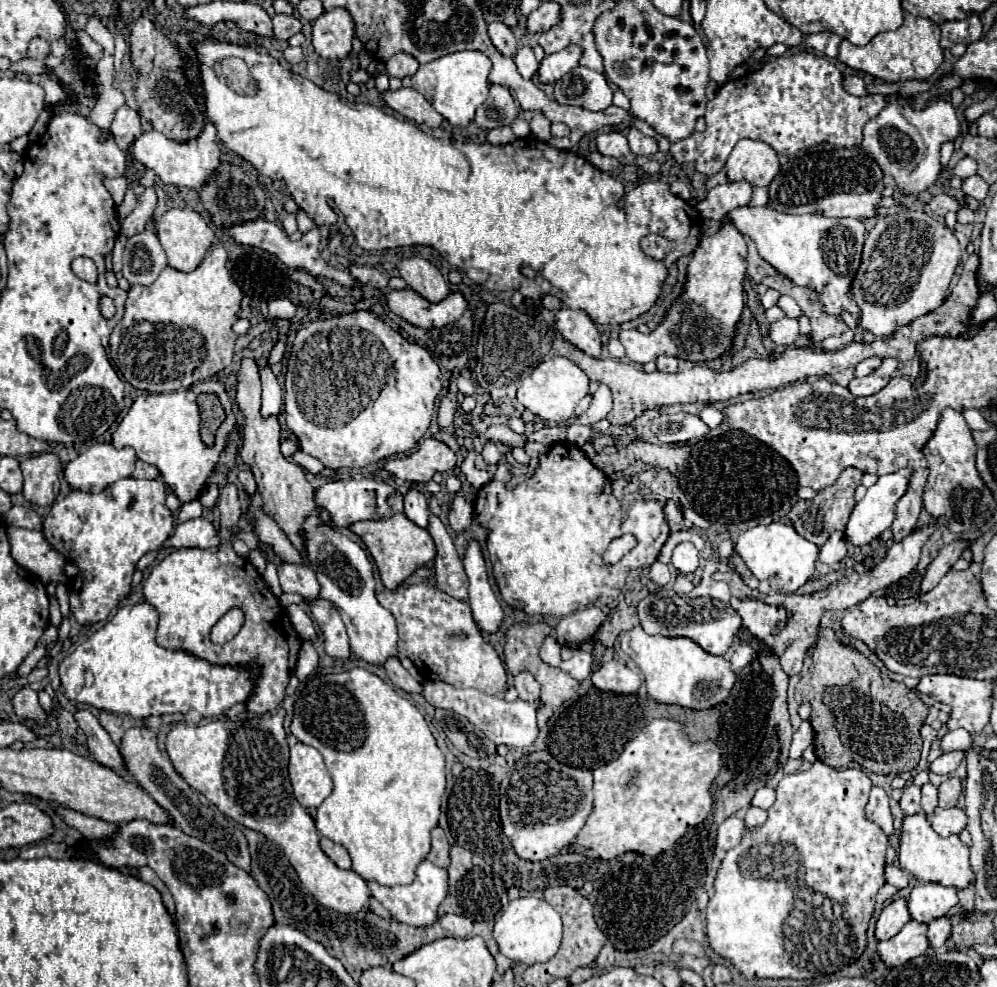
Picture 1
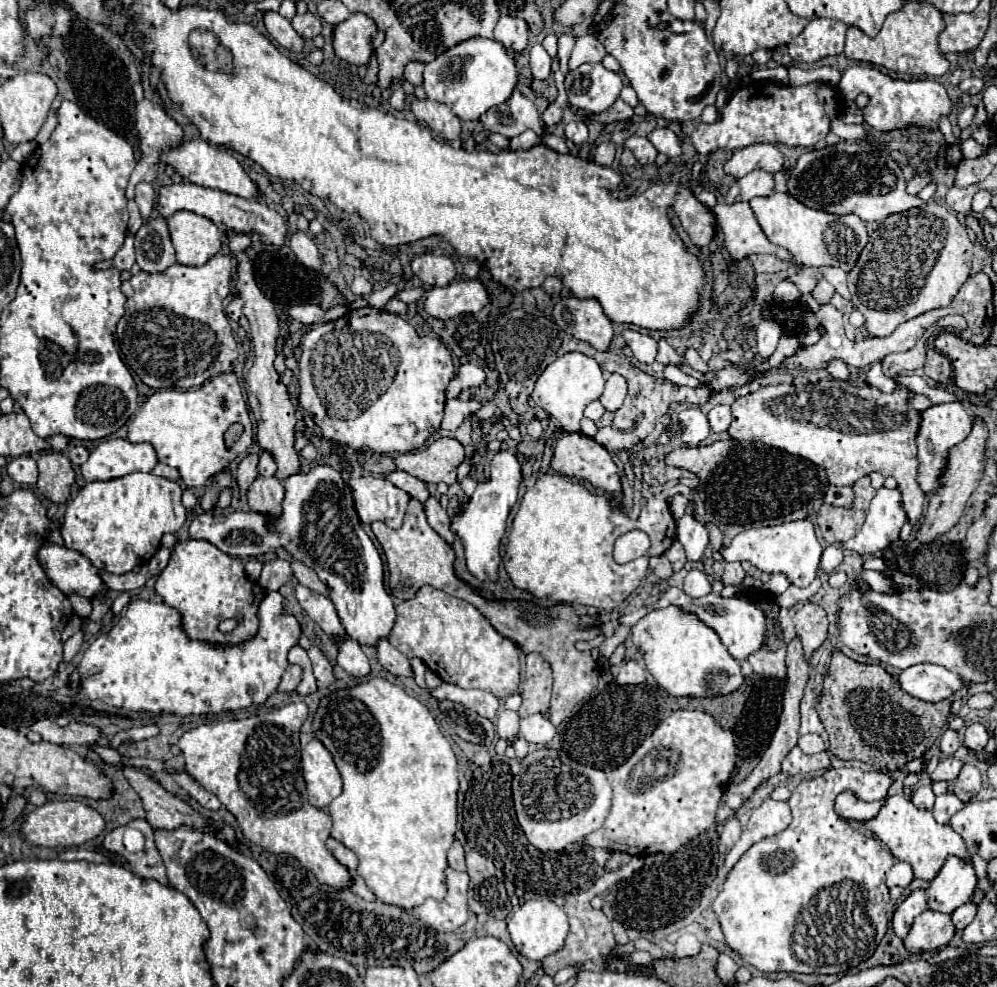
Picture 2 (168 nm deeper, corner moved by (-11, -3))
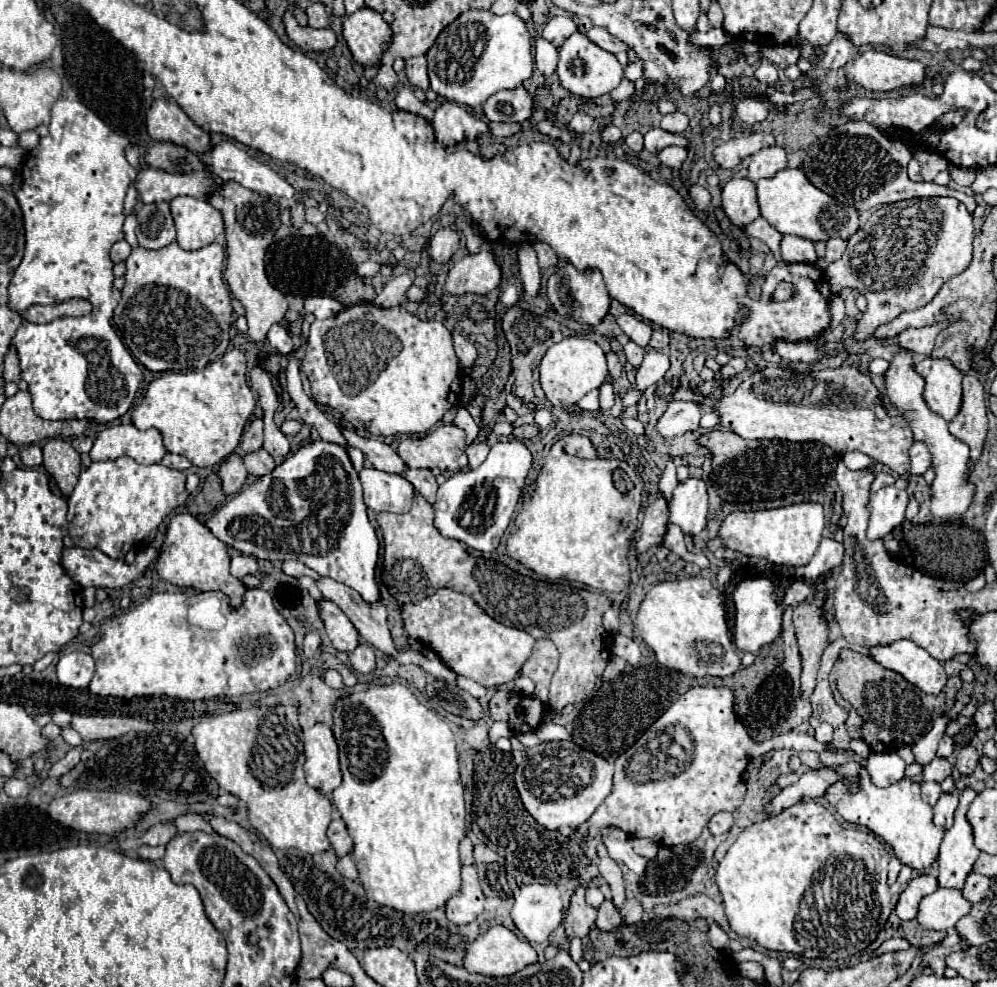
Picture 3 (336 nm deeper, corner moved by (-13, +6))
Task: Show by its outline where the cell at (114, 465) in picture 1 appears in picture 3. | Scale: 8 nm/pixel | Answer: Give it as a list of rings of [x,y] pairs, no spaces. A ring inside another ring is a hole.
[[[119,424],[103,430],[89,452],[93,462],[105,462],[105,460],[117,460],[121,456],[129,456],[139,464],[161,462],[165,454],[167,450],[163,446],[161,434],[155,428],[141,432],[133,424],[127,426]]]

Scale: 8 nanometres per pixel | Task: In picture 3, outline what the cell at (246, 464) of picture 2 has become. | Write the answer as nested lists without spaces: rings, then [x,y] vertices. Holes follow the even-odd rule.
[[[253,420],[245,430],[239,446],[243,454],[251,454],[253,450],[259,450],[261,444],[263,444],[263,420]]]

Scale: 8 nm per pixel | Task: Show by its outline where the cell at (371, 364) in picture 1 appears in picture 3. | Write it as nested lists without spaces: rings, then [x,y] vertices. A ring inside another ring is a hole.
[[[363,302],[341,310],[327,320],[315,320],[309,330],[307,354],[303,372],[311,384],[311,396],[317,404],[327,404],[343,414],[355,430],[365,430],[375,436],[393,434],[425,434],[443,414],[459,404],[461,380],[459,360],[453,352],[451,332],[437,320],[419,320],[403,306],[381,308],[373,302]]]

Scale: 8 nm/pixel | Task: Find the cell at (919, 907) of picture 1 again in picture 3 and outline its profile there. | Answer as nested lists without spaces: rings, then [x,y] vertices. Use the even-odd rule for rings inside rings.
[[[963,790],[961,802],[955,814],[955,824],[945,832],[939,852],[939,886],[963,890],[965,878],[971,874],[975,860],[979,858],[979,848],[973,844],[973,832],[965,818],[967,806],[977,796],[975,790]]]

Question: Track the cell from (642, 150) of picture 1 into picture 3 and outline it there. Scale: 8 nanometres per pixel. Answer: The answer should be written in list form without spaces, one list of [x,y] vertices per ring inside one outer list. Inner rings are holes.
[[[681,112],[667,114],[661,120],[661,128],[671,132],[671,134],[683,134],[687,130],[687,124],[689,124],[689,118],[685,114],[681,114]]]

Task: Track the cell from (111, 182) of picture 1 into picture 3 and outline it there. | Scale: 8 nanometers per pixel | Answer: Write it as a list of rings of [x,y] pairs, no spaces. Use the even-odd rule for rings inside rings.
[[[131,212],[131,214],[125,218],[125,224],[123,224],[125,240],[127,240],[131,246],[137,246],[137,238],[135,238],[135,226],[137,226],[137,218],[135,218],[135,212]]]

